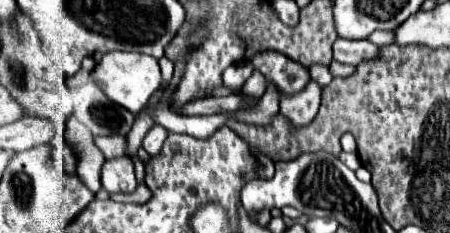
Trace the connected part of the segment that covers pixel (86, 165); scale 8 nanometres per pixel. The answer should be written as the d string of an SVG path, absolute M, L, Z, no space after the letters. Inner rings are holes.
M72 116L68 118L66 142L70 144L78 158L76 174L92 190L92 194L96 194L100 190L100 168L106 160L104 154L94 146L90 130L86 130L86 126L82 126L82 122L78 122Z

